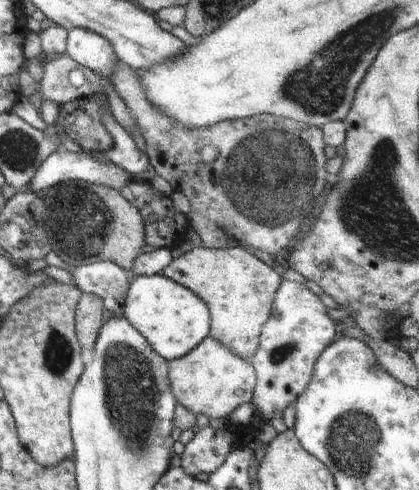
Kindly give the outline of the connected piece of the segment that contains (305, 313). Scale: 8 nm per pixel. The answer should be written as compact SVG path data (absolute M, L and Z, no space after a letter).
M282 279L267 322L260 330L260 341L251 360L256 374L254 400L260 416L270 420L273 413L283 411L305 390L313 376L317 357L340 335L341 326L327 314L318 294L295 281Z

